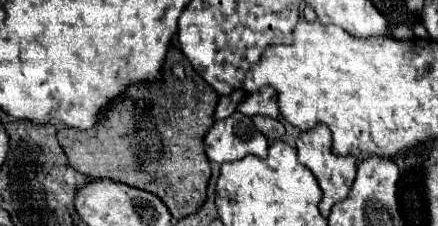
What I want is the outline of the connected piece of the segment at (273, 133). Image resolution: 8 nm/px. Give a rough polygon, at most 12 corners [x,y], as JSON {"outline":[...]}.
{"outline":[[264,115],[252,117],[256,129],[268,139],[278,141],[284,125]]}

